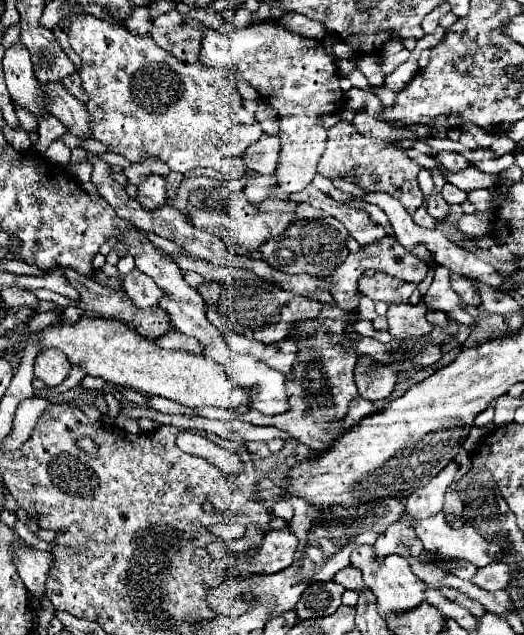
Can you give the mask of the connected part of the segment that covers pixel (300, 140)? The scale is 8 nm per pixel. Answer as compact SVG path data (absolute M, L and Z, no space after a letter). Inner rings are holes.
M278 21L256 23L256 25L250 25L246 29L236 29L232 25L224 25L220 29L206 29L204 31L200 61L204 65L210 65L210 67L230 69L236 75L244 77L258 91L258 95L268 105L274 107L274 111L278 113L278 121L280 121L278 127L280 147L282 147L276 167L278 187L286 193L302 191L314 179L318 159L322 157L322 153L326 149L328 130L322 127L320 117L334 113L334 111L340 111L344 105L344 93L340 89L340 73L336 67L336 59L326 53L322 41L292 33L292 31L284 29Z

